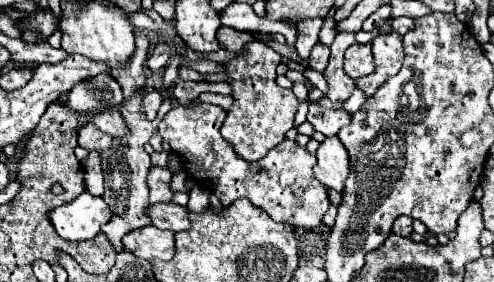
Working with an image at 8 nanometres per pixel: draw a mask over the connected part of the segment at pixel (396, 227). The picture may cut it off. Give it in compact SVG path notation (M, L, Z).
M401 215L401 219L397 219L395 223L393 223L393 233L395 235L403 235L403 237L409 237L411 235L411 223L413 223L413 219L409 219L409 217L405 217L405 215Z

